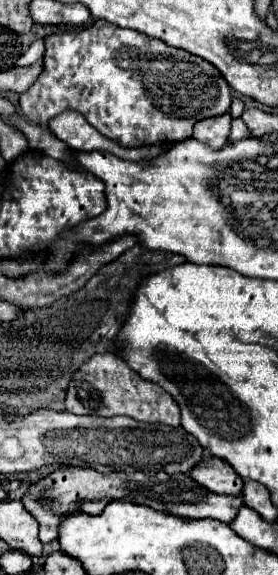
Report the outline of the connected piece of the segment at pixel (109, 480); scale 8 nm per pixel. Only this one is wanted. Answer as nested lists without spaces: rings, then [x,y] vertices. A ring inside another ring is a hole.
[[[66,467],[60,471],[50,473],[48,477],[40,479],[38,483],[30,485],[26,495],[22,497],[24,507],[28,513],[38,521],[40,525],[40,541],[50,543],[58,537],[58,521],[60,515],[72,513],[80,509],[80,501],[84,499],[128,499],[136,505],[146,505],[156,511],[164,511],[176,517],[186,517],[186,519],[218,519],[222,523],[230,523],[236,519],[236,513],[240,505],[244,505],[242,497],[230,497],[230,495],[216,495],[204,487],[200,487],[196,481],[192,481],[188,475],[174,473],[168,475],[164,471],[156,473],[156,483],[150,475],[144,475],[142,483],[142,473],[98,473],[94,469],[76,469],[76,467]]]

